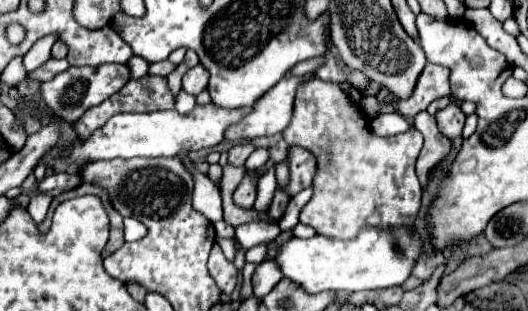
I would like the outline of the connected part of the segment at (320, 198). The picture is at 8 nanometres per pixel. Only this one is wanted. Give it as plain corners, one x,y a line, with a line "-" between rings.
312,78
296,92
294,116
284,140
310,150
318,160
312,182
314,196
300,212
302,224
340,240
354,238
366,224
382,228
414,224
422,204
422,188
414,170
422,136
416,128
388,138
374,136
368,118
362,110
350,106
340,84

